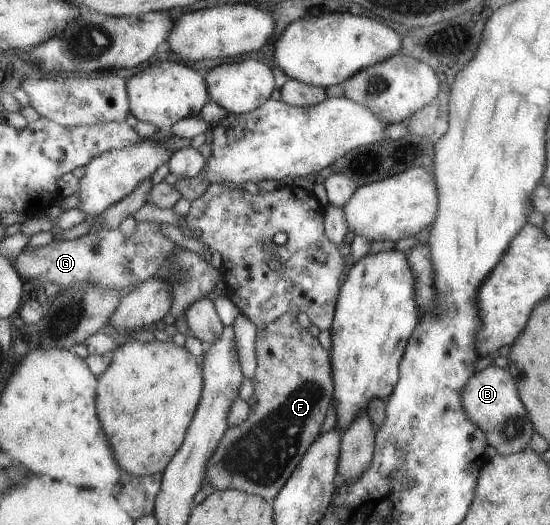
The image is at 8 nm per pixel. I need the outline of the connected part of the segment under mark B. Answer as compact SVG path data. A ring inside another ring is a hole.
M487 366L473 373L467 385L461 391L461 401L465 413L477 423L485 434L487 445L493 447L499 455L511 455L523 451L529 437L533 435L533 426L526 406L518 396L517 385L506 367Z

